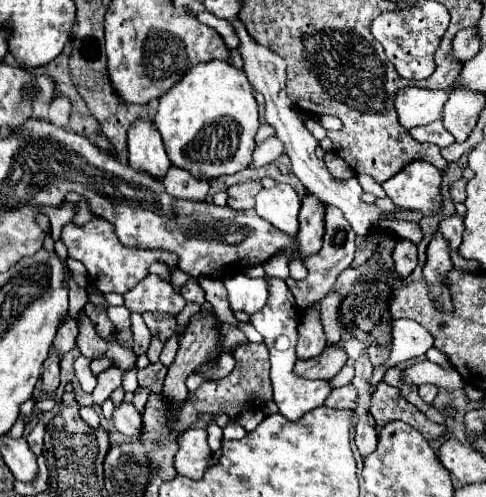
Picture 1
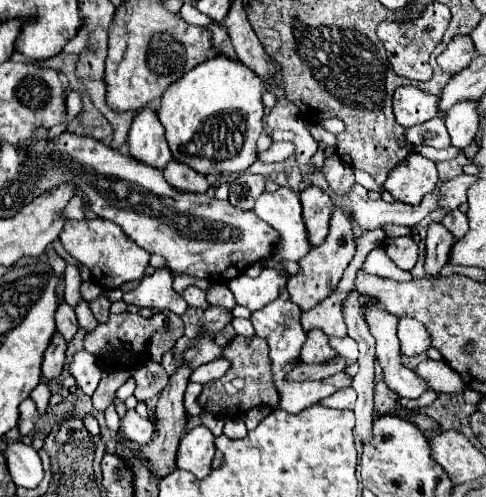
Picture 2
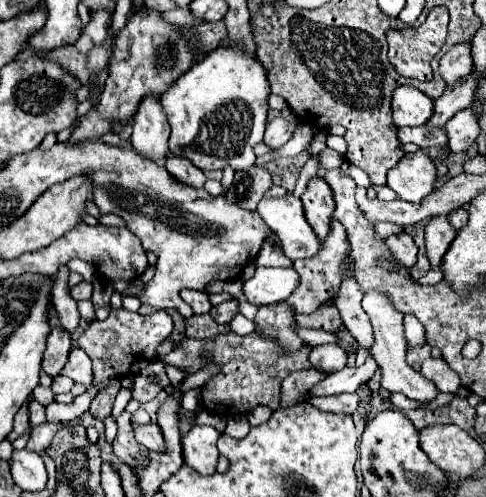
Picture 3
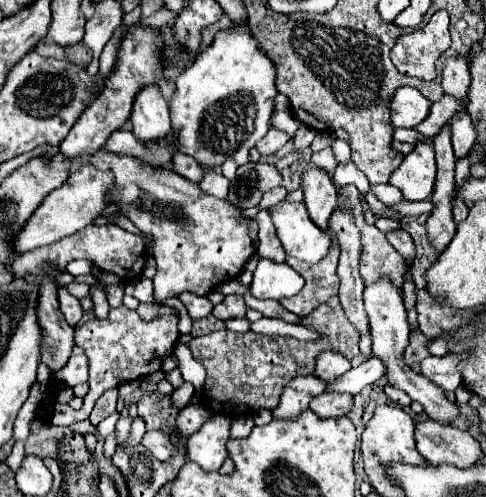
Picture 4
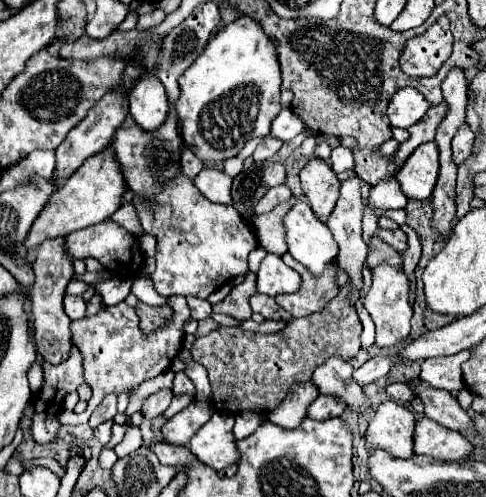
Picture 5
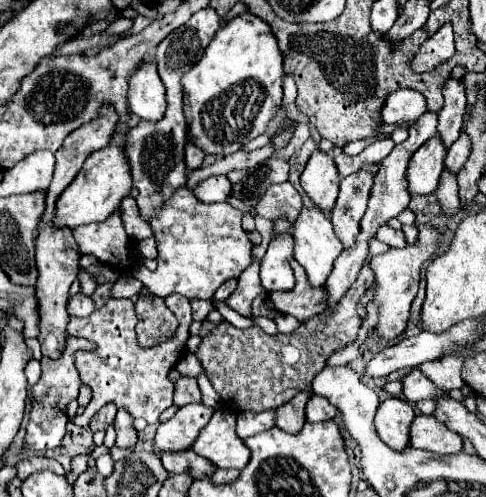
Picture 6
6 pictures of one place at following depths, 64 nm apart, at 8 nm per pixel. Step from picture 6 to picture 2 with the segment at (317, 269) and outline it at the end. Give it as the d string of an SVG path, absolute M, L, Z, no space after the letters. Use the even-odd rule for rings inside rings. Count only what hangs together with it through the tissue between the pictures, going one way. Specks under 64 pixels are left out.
M280 188L280 190L274 192L274 194L264 192L264 194L256 200L254 212L258 214L258 218L262 218L266 224L270 224L270 226L280 234L278 254L267 263L266 267L276 268L276 270L288 274L281 263L286 260L294 260L294 262L298 262L300 258L304 258L304 256L312 250L312 244L310 244L310 240L308 240L308 230L304 228L302 206L300 206L300 198L298 198L298 194L292 192L292 190L288 190L288 188Z

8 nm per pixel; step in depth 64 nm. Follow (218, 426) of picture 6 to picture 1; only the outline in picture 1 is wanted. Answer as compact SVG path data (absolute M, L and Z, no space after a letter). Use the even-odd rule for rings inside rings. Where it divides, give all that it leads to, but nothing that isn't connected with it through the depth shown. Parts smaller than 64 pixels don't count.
M190 428L178 436L178 452L174 458L176 472L200 480L208 468L212 450L208 446L208 432L204 428Z

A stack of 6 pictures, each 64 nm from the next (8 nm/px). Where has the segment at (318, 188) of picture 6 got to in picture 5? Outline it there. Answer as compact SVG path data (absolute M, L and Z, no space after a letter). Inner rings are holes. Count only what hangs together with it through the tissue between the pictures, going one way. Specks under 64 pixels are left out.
M312 158L300 172L302 190L320 220L328 220L330 212L336 206L340 180L328 162L320 158Z

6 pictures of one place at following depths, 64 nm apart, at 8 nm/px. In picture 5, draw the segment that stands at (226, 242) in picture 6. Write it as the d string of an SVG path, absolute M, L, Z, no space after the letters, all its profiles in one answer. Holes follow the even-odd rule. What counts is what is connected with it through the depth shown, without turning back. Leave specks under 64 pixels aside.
M178 176L172 182L168 182L166 188L152 200L140 198L136 194L134 204L136 204L138 216L140 216L142 228L158 240L156 272L145 274L145 277L152 281L160 296L168 298L168 296L180 294L180 296L208 298L224 282L230 282L248 272L248 254L258 244L254 228L250 228L250 224L246 224L246 220L240 216L240 212L232 204L214 204L214 202L206 200L196 190L192 180Z

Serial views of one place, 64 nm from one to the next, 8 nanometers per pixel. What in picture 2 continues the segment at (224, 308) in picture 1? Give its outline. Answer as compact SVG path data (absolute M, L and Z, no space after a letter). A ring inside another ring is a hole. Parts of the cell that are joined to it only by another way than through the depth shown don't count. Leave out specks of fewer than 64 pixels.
M218 284L218 286L208 290L208 302L214 306L224 306L230 310L230 302L234 302L234 296L224 284Z

